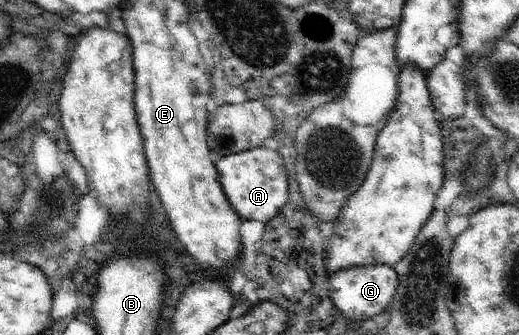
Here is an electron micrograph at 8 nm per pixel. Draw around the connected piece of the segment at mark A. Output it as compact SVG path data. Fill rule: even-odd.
M269 144L222 157L215 167L224 194L242 220L260 220L266 224L289 202L288 177L282 156Z

